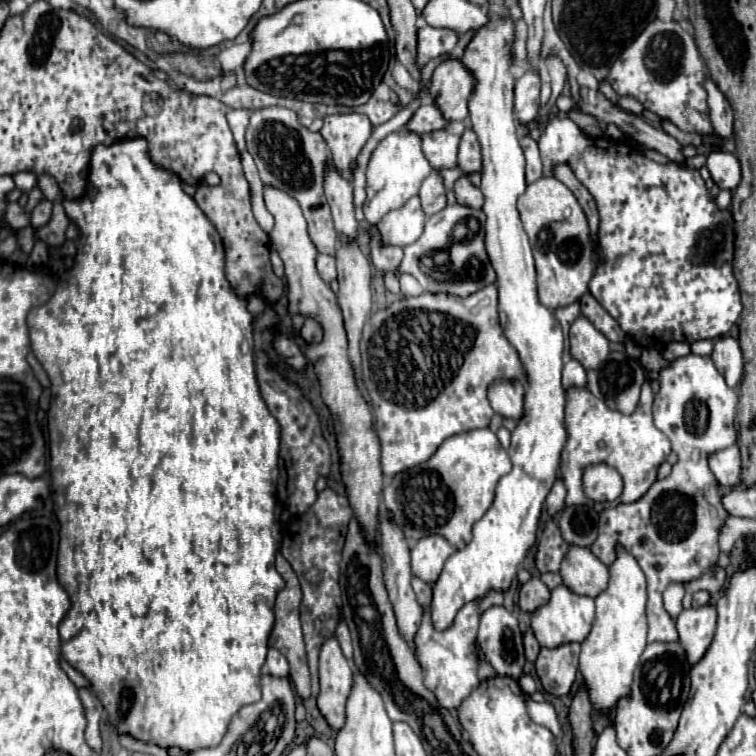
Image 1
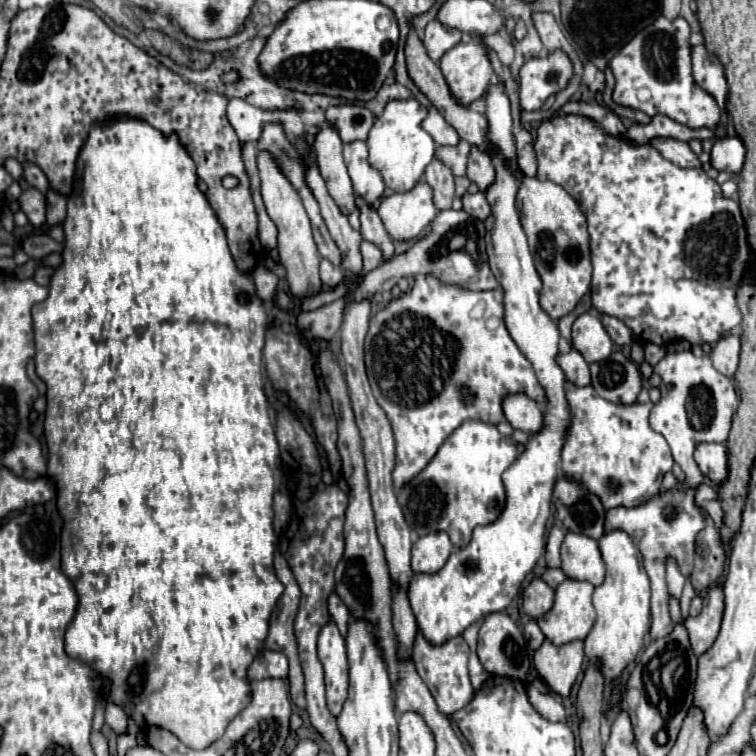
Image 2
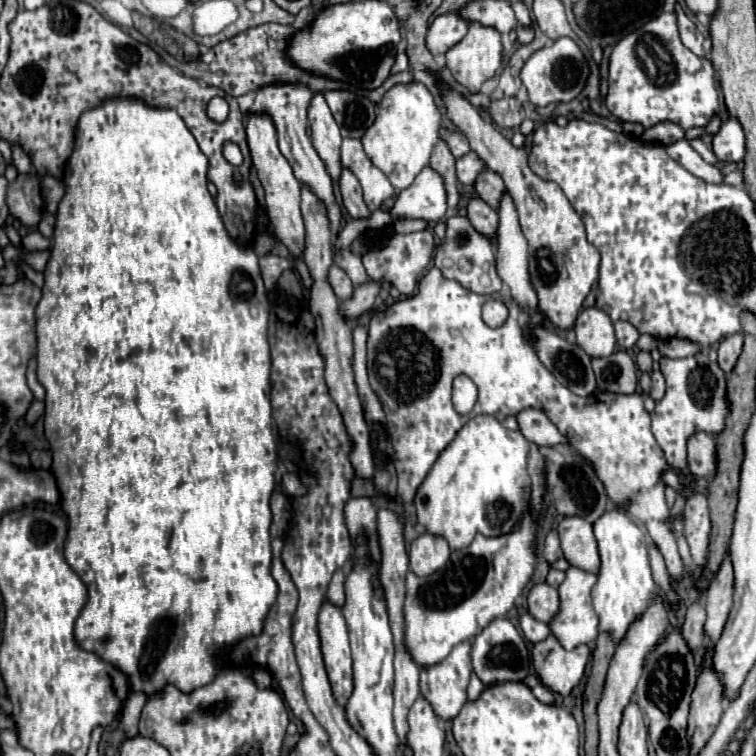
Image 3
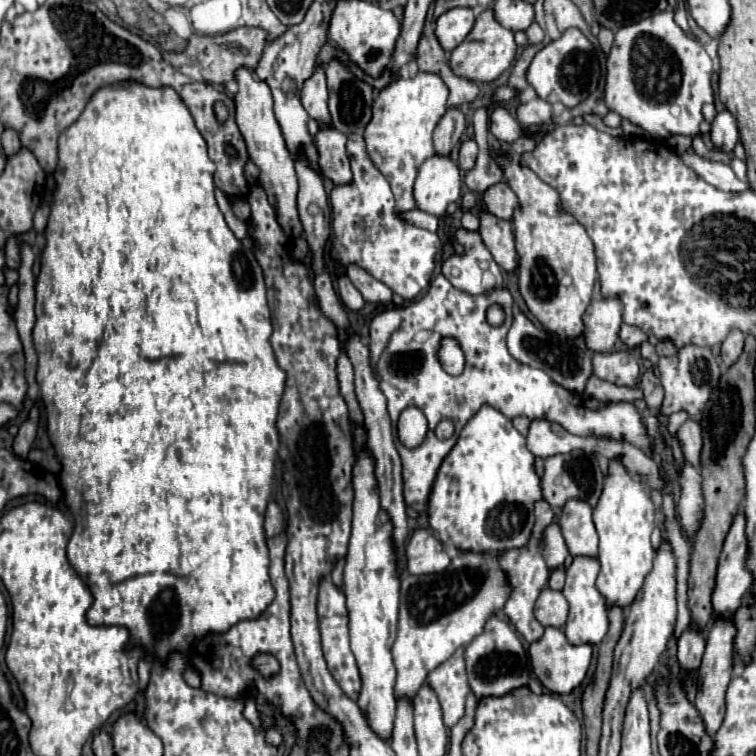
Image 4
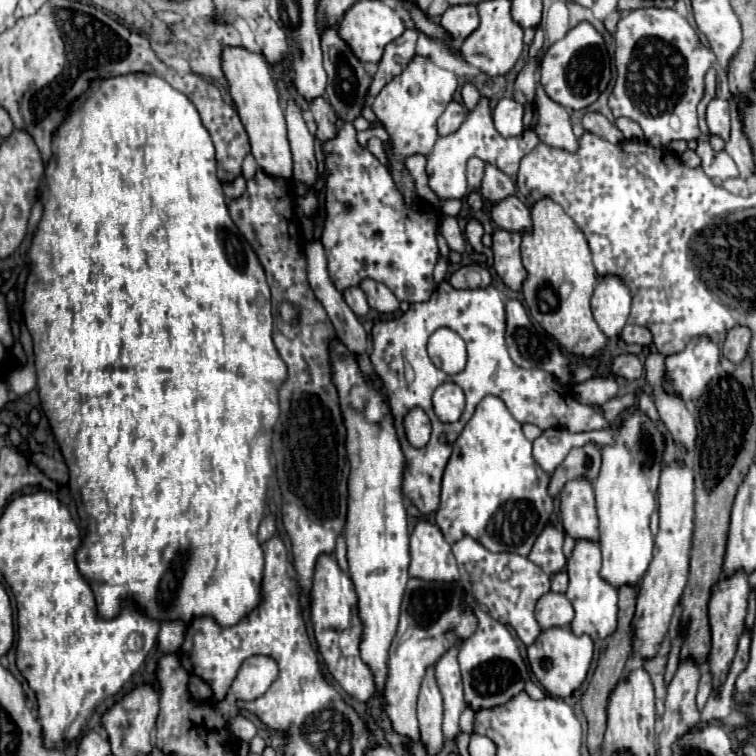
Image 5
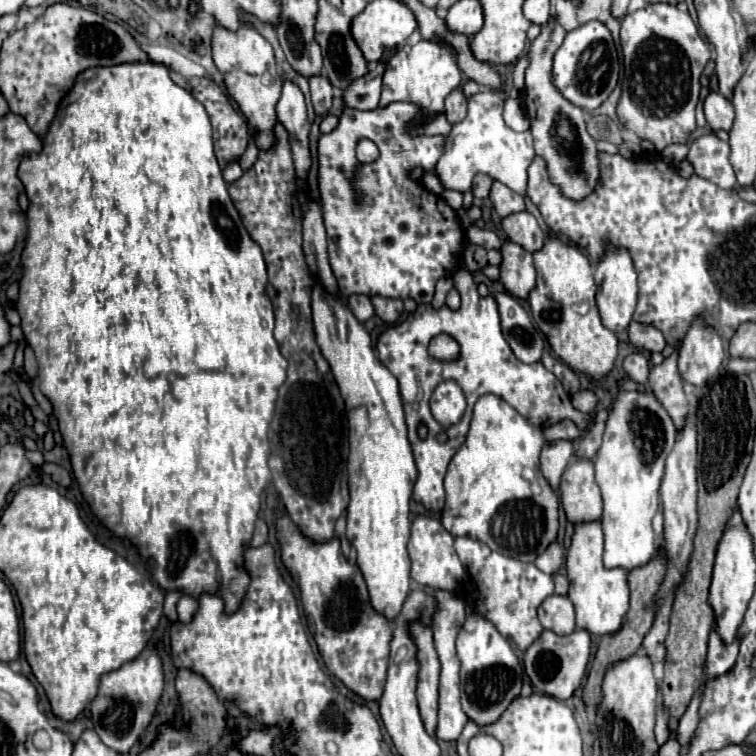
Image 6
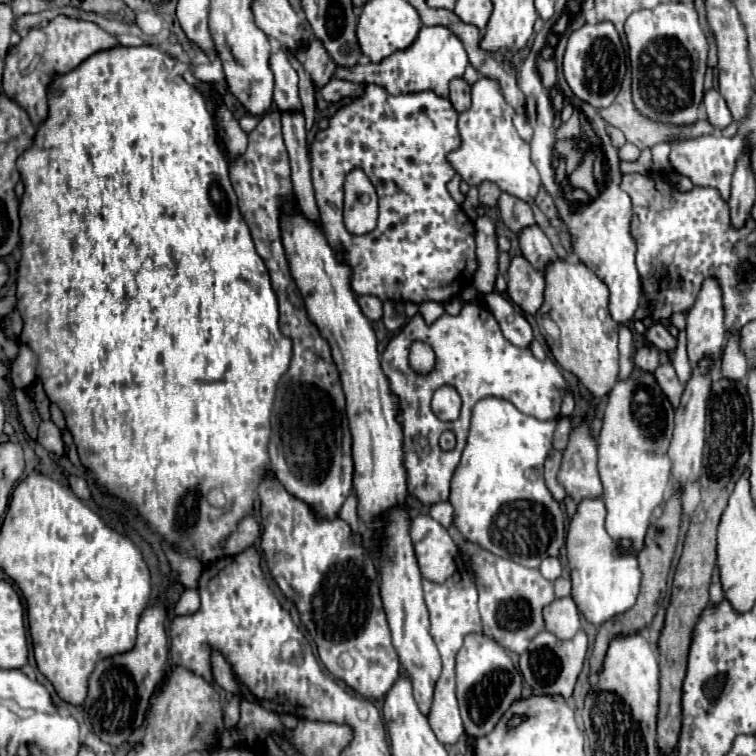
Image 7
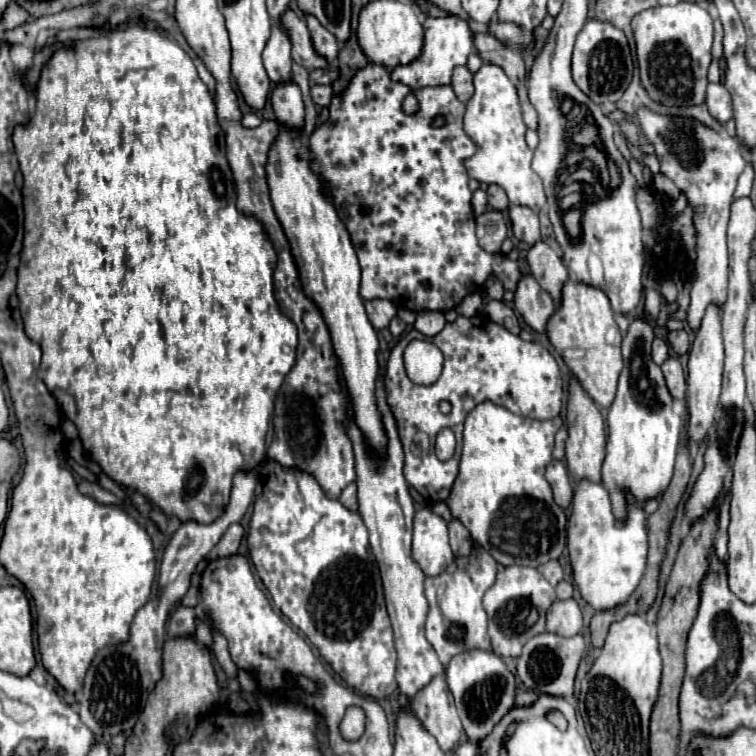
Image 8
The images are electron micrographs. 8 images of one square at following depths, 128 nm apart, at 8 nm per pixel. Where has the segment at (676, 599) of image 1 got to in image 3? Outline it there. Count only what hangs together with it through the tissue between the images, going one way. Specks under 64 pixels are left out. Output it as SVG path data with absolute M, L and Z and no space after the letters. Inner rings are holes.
M430 268L420 278L414 296L394 302L382 318L371 318L368 376L372 390L386 412L390 442L396 454L398 496L404 502L412 502L438 454L470 418L488 414L502 422L506 416L514 416L518 410L534 406L544 410L566 436L568 444L592 462L612 504L628 510L626 514L648 530L664 556L670 578L674 582L682 580L682 560L668 522L670 510L664 500L662 474L670 470L670 464L650 432L650 414L644 408L642 394L610 394L610 400L606 402L598 392L590 396L576 396L570 392L542 366L522 334L522 312L514 300L504 300L500 294L476 294L460 282L444 278L438 268ZM488 298L502 300L508 308L508 318L500 328L490 328L482 320L482 306ZM458 374L470 376L480 392L474 410L466 416L460 416L454 410L450 398L450 386Z

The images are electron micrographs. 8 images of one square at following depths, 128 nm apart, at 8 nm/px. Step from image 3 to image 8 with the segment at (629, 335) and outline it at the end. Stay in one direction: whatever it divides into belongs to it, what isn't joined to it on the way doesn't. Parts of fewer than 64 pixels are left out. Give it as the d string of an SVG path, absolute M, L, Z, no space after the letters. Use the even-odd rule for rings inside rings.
M674 330L674 332L668 332L666 340L668 340L670 348L672 348L678 356L682 356L682 354L688 352L688 334L686 334L686 330Z

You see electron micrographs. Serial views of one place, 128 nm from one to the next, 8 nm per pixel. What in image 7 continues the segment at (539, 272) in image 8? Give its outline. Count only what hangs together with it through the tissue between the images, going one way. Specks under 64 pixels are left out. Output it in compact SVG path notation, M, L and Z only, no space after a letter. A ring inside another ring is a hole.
M538 224L526 226L526 228L518 234L518 244L520 244L520 250L522 250L524 258L526 258L536 270L544 270L546 264L550 264L550 262L556 258L556 252L554 252L550 240L546 238L546 234L540 230Z

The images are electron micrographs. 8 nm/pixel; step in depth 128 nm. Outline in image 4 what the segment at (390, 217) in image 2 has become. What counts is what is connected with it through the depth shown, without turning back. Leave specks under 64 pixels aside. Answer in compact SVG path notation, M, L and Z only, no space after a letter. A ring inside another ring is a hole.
M450 156L428 158L420 166L414 182L416 208L436 218L444 216L448 204L460 198L460 184L458 164Z

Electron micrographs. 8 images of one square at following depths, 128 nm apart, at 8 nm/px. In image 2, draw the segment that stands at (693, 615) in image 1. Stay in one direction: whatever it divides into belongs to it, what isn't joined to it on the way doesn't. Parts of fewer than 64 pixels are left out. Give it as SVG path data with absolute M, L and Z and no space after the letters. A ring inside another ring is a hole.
M722 586L710 588L706 598L704 598L704 608L698 616L688 616L682 618L678 610L678 602L672 598L670 600L670 616L676 624L682 624L688 630L690 646L696 656L704 654L716 640L720 622L722 622L722 612L724 612L724 598L722 598Z

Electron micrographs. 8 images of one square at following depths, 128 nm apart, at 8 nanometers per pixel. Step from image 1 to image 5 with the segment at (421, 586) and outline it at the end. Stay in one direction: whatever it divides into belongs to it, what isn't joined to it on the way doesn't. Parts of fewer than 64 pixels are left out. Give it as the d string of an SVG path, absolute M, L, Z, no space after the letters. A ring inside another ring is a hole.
M450 648L434 666L436 682L444 698L444 736L448 740L454 740L458 734L458 718L462 710L466 708L464 702L464 690L462 690L462 678L458 668L458 648Z

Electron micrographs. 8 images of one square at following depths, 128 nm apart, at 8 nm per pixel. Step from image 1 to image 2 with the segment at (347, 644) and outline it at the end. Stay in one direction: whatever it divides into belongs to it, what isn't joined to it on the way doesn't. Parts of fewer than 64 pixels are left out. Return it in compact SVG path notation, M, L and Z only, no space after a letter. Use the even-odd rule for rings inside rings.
M332 594L332 596L330 596L328 610L330 610L330 616L332 616L332 620L336 622L336 626L338 626L340 634L346 638L346 632L348 632L348 622L350 622L350 612L346 610L344 602L342 602L336 594Z

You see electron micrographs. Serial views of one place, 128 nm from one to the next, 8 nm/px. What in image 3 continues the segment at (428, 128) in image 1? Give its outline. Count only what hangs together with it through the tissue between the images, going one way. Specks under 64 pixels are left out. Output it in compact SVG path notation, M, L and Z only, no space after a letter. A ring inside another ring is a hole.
M440 128L440 140L444 140L444 142L448 144L450 152L452 152L456 158L470 152L470 146L468 146L466 138L464 138L460 132L448 132L446 128Z

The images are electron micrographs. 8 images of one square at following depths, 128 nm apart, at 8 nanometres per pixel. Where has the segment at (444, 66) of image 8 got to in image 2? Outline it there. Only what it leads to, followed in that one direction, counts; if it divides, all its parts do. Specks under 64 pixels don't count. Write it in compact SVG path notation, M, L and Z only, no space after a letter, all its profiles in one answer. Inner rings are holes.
M392 100L370 130L370 136L366 140L370 150L368 162L382 174L386 188L390 188L392 192L410 192L420 182L420 178L424 176L424 168L434 158L436 144L420 126L426 118L426 110L428 108L424 108L418 100Z

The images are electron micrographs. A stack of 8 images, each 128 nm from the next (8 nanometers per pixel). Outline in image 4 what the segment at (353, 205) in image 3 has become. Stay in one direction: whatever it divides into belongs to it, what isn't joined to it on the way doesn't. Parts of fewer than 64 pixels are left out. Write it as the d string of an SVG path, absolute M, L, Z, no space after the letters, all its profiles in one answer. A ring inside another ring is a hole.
M332 126L320 128L314 136L318 152L320 152L320 170L326 178L330 178L336 186L344 186L352 182L350 162L346 156L346 136Z

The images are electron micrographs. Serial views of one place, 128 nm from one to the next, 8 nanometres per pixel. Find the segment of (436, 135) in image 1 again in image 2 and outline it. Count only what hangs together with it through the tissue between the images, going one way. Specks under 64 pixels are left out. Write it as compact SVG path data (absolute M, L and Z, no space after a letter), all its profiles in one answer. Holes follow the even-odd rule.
M460 140L456 146L436 146L434 158L444 162L454 176L464 176L468 154L470 154L470 144L466 140Z

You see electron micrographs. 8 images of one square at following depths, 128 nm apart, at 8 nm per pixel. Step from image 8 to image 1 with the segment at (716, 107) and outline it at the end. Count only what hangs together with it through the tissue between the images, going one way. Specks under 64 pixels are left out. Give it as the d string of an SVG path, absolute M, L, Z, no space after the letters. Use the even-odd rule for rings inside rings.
M712 152L708 156L708 170L720 190L734 192L740 184L740 162L730 152Z

